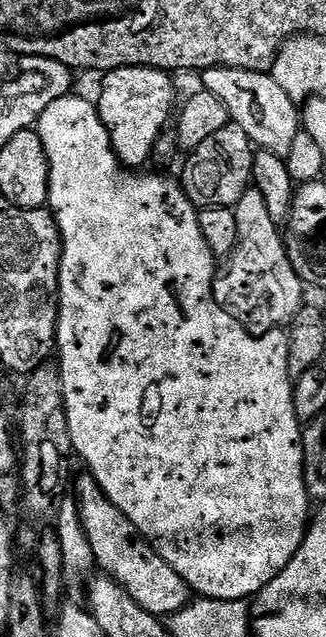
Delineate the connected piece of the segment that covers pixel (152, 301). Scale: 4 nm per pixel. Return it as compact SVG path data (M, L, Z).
M69 96L54 100L54 104L50 104L50 108L46 108L46 112L42 112L38 123L38 133L48 157L47 209L51 210L52 215L56 217L56 223L60 229L60 311L58 312L58 324L56 325L55 353L58 358L60 354L58 369L62 380L66 420L70 428L72 449L75 457L77 459L81 458L88 465L85 466L87 473L92 474L94 480L98 480L98 484L102 488L102 492L106 492L110 504L118 507L128 517L130 524L134 524L134 528L138 528L138 532L154 548L154 552L158 552L158 556L162 556L162 560L166 560L166 564L170 564L170 568L174 568L174 572L178 572L178 576L182 576L182 580L186 580L189 591L195 592L202 598L243 602L259 594L262 588L266 588L266 584L270 584L270 580L274 580L274 576L278 576L278 572L282 572L282 568L286 568L286 564L290 564L290 560L298 552L305 534L308 533L310 525L310 510L308 514L310 499L304 483L304 449L302 448L304 435L302 433L302 423L294 412L294 400L292 399L294 380L288 374L288 335L283 329L276 329L269 334L262 335L261 338L256 338L234 316L230 316L230 313L220 314L220 310L216 310L216 306L212 306L212 298L208 298L208 277L214 273L214 267L212 267L214 255L206 244L206 236L202 236L202 228L198 224L198 207L188 199L183 186L175 177L163 178L160 174L144 174L148 172L137 172L135 169L121 166L118 156L110 144L110 136L100 119L99 109L93 103L91 106L86 99L76 97Z

